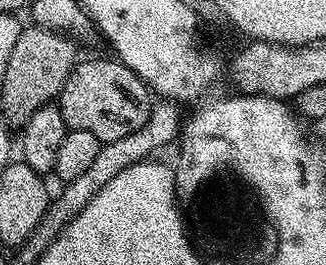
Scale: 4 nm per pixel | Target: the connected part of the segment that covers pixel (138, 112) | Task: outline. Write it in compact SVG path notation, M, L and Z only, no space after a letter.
M97 57L94 61L78 60L71 75L67 75L67 83L63 83L63 91L59 98L59 108L66 126L69 129L91 131L91 135L95 135L102 143L123 139L123 135L131 135L131 131L139 131L139 127L147 123L154 104L149 86L139 79L139 75L135 75L135 71L131 71L119 60L108 61L105 57Z

